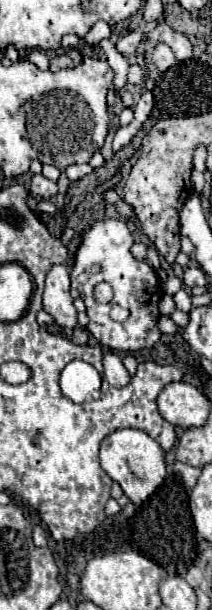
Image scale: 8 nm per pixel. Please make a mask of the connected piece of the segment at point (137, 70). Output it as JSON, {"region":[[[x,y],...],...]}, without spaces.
{"region":[[[131,65],[127,73],[127,85],[141,85],[145,81],[145,65]]]}

